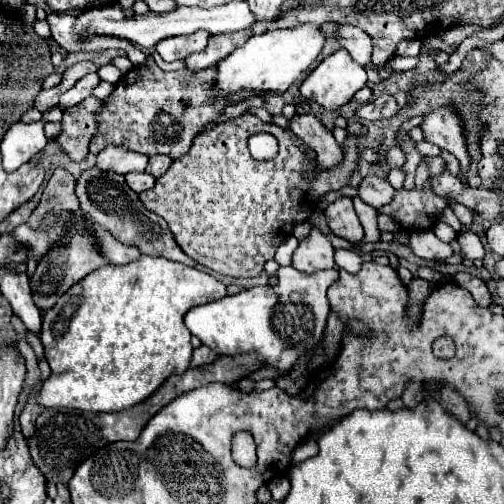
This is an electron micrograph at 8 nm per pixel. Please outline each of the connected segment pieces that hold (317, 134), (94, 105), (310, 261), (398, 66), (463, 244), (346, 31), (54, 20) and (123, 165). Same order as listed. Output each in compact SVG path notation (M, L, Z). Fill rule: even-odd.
M312 113L296 115L288 121L288 125L296 133L296 137L300 137L304 143L308 143L310 149L316 151L320 169L330 169L332 165L340 163L342 149L318 117L314 117Z
M90 95L76 107L64 111L64 131L58 137L58 143L72 157L72 161L82 161L88 155L90 139L96 135L96 113L100 111L100 105L102 103Z
M312 223L310 237L300 241L298 249L292 255L292 267L302 273L316 273L322 269L336 267L334 247L332 247L330 239L320 231L318 225Z
M394 56L391 59L390 63L393 64L393 70L396 74L402 74L410 69L416 67L420 59L420 56L417 57L401 57Z
M472 231L460 233L456 237L456 241L460 245L460 251L464 251L468 259L472 259L472 261L474 259L484 259L484 247L482 247L482 241L476 233L472 233Z
M340 25L336 31L336 41L350 53L350 57L354 61L358 61L360 65L368 65L370 63L370 55L372 55L372 39L368 37L368 33L364 33L362 29L354 27L354 25Z
M50 13L46 17L48 25L50 25L50 33L54 37L54 41L68 49L70 53L72 51L78 51L78 45L80 45L80 37L76 37L72 33L72 25L74 25L74 15L68 15L68 13Z
M108 145L98 153L96 165L104 171L114 171L120 175L126 175L130 171L144 171L148 163L148 157L142 153L134 153L126 147Z

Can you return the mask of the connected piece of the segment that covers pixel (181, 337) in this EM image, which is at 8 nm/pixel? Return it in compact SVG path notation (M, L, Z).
M142 255L140 261L128 265L106 265L92 271L44 313L40 341L52 375L42 383L38 403L42 407L120 411L148 399L170 375L180 375L190 367L192 335L182 323L186 311L222 297L226 297L226 285L216 277L162 257Z

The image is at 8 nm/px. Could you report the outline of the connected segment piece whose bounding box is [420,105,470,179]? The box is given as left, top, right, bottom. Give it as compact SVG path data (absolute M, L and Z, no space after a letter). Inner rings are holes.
M452 105L440 107L440 111L432 111L430 115L426 115L420 129L424 131L426 141L452 153L460 161L460 179L466 179L470 167L470 155L464 137L464 123L458 111Z

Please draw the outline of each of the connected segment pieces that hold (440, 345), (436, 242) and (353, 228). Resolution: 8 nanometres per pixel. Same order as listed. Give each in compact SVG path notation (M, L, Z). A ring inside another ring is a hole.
M440 337L434 341L434 355L436 357L452 357L454 355L454 341L450 337Z
M422 229L422 231L412 231L410 233L410 247L412 253L420 259L426 261L444 261L452 255L452 247L444 241L440 241L430 229Z
M342 197L342 199L334 201L332 205L326 207L324 217L326 217L328 229L332 231L332 235L342 237L342 239L346 239L350 243L360 243L364 239L364 229L362 229L360 221L358 221L352 199Z

